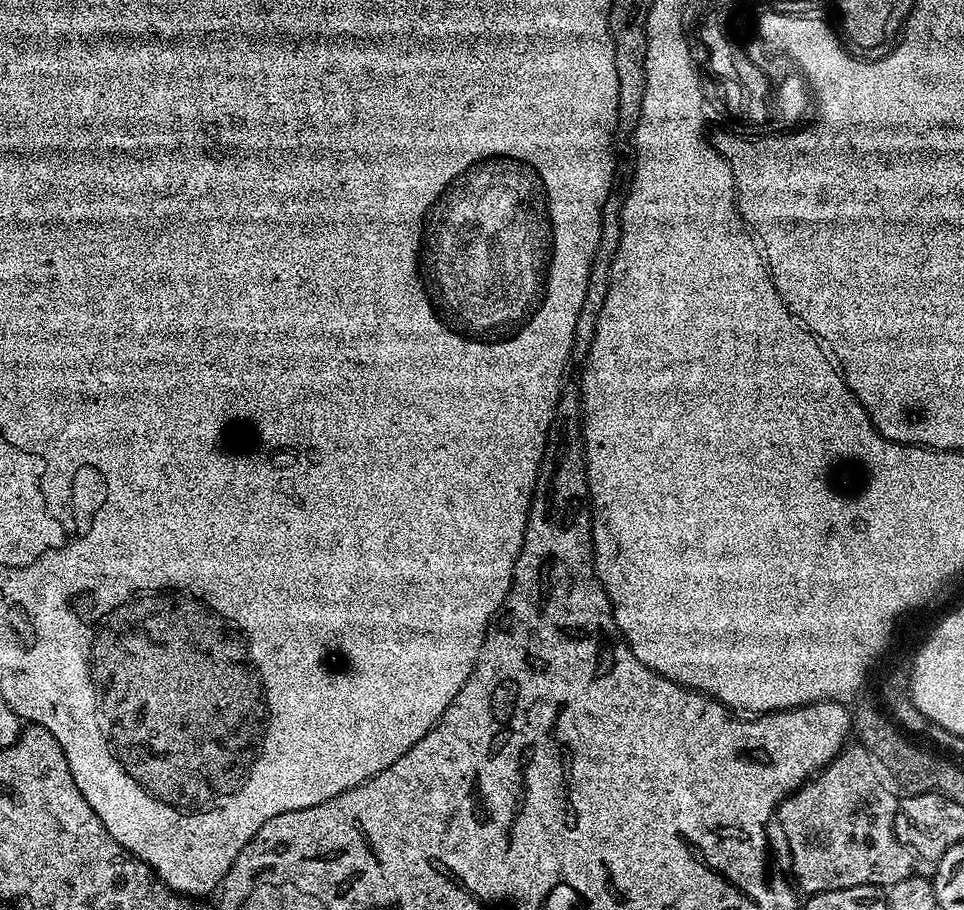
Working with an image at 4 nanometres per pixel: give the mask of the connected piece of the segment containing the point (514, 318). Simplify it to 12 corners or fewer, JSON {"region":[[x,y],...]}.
{"region":[[474,154],[426,201],[415,287],[513,344],[556,264],[544,171]]}

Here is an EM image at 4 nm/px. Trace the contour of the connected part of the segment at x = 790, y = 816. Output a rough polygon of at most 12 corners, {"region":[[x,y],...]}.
{"region":[[845,747],[775,809],[804,894],[913,875],[890,794]]}

